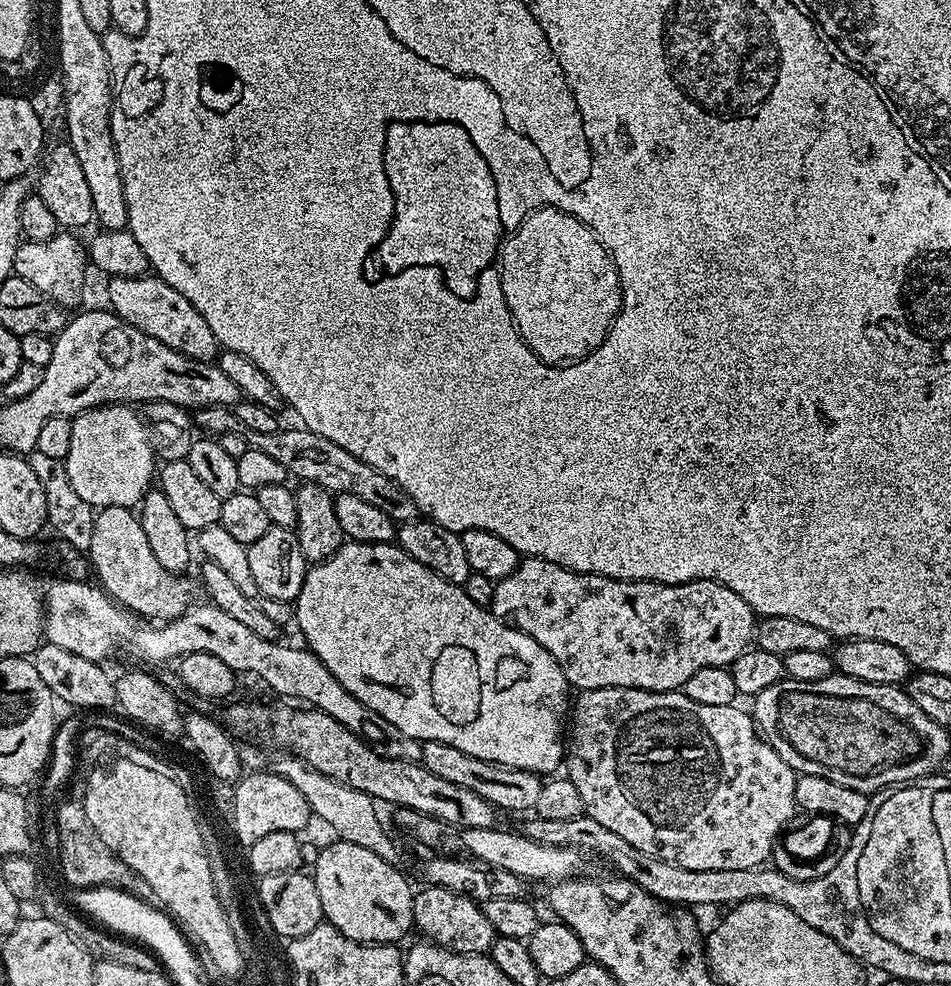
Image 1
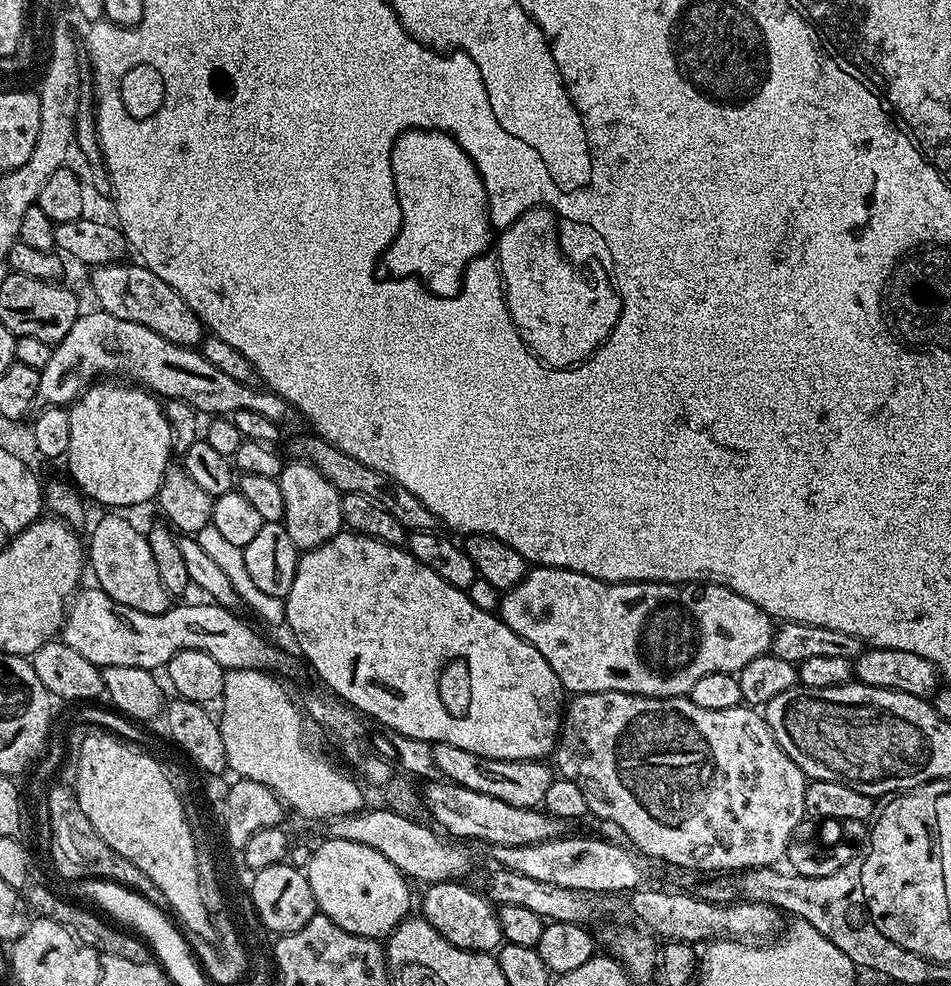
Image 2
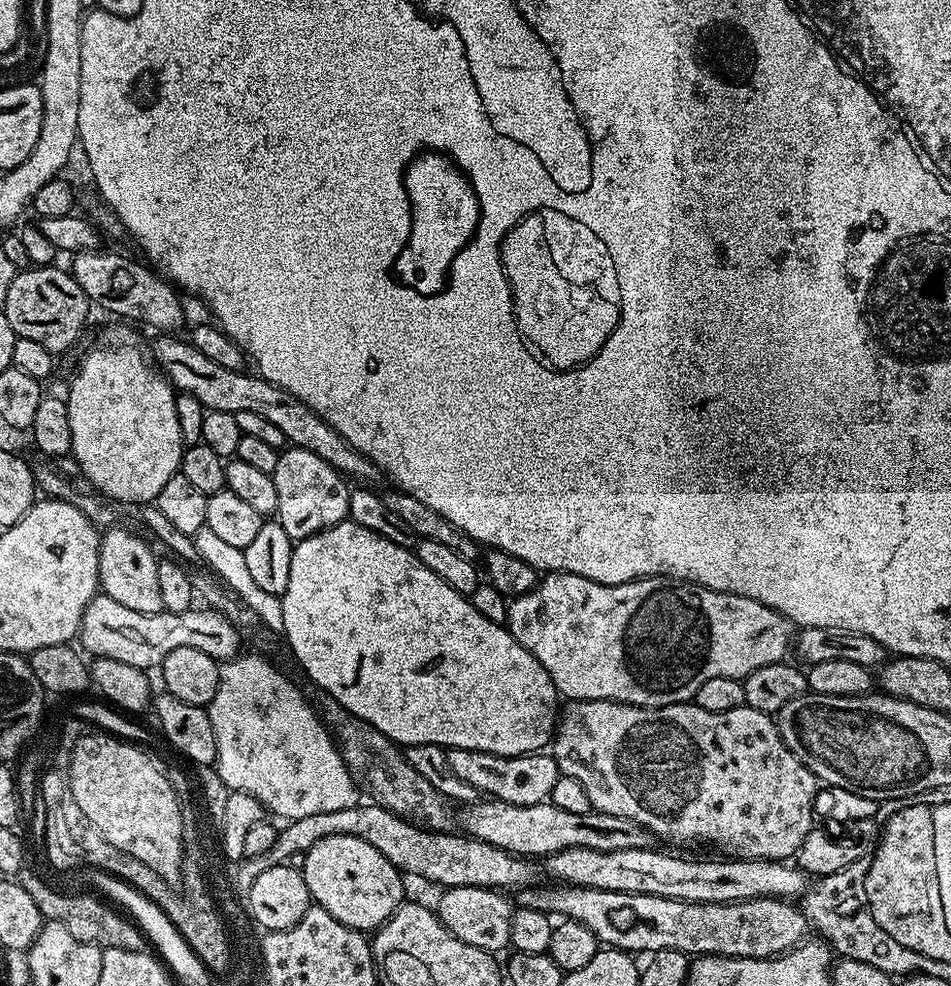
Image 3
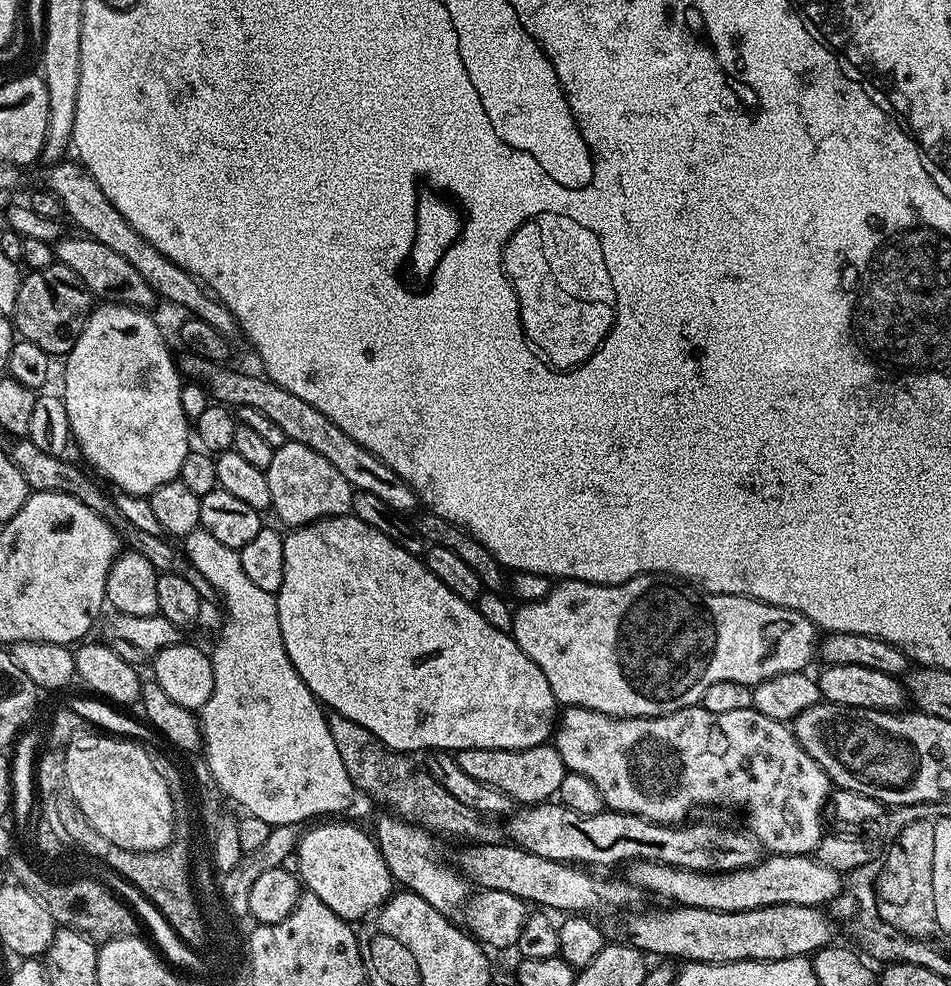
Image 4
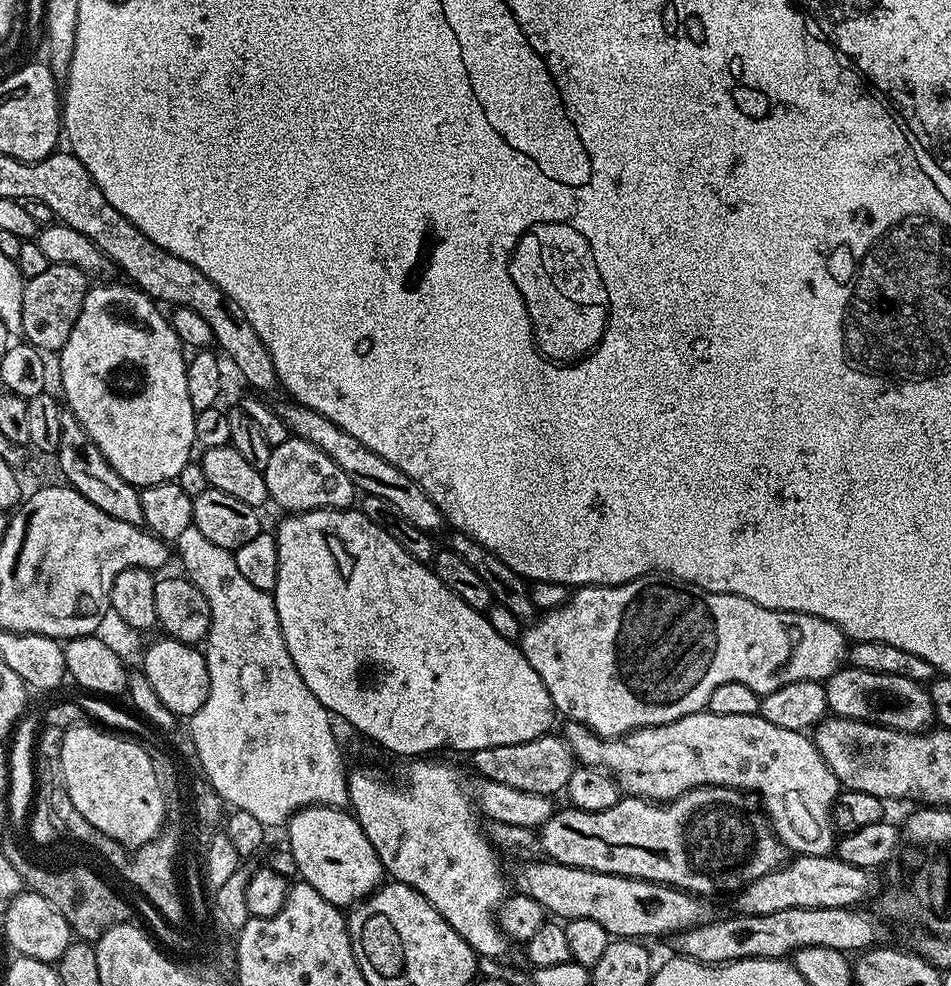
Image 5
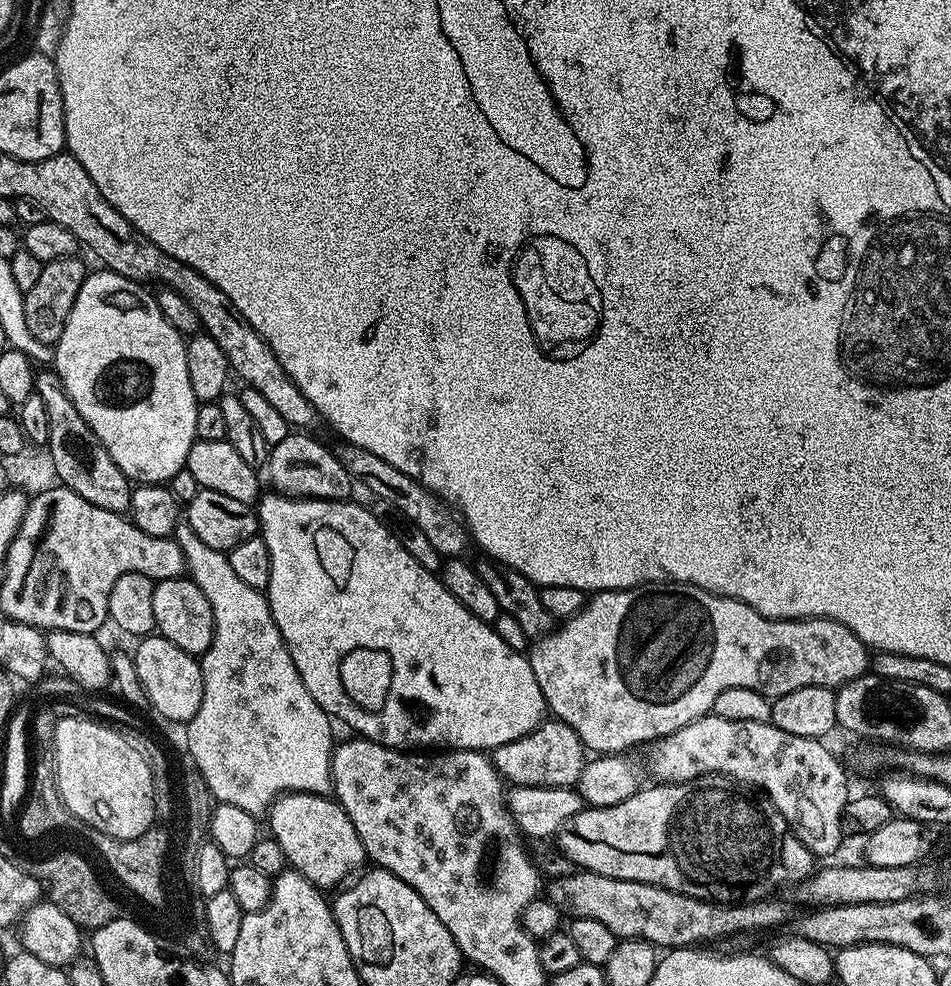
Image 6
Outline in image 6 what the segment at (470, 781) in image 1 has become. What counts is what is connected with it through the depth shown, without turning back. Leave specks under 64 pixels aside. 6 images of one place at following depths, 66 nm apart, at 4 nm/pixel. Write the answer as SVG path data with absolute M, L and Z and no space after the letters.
M548 718L530 734L491 749L490 755L492 765L500 771L501 777L509 785L570 788L575 785L578 774L582 774L586 749L569 724Z

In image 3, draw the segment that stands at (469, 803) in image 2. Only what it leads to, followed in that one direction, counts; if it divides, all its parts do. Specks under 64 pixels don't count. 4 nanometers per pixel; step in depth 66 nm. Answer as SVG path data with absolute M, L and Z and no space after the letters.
M481 798L475 804L461 807L459 811L458 824L467 835L525 858L553 856L555 852L570 850L574 846L609 852L647 848L650 844L647 830L626 818L595 810L586 814L570 814L566 810L558 810L558 806L550 802L534 806L514 806L510 802Z

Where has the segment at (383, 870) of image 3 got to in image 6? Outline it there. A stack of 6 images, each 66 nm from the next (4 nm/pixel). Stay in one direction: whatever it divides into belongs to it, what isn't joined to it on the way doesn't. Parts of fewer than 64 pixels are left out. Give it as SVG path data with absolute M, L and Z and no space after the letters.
M289 792L273 802L266 813L267 820L267 831L282 848L287 863L321 890L343 885L365 867L366 857L358 830L354 830L354 822L350 822L346 810L335 799L309 792Z

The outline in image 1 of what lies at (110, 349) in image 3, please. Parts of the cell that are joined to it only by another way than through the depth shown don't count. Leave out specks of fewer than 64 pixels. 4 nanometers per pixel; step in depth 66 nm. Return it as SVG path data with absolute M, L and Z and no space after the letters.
M103 404L101 408L92 408L72 420L70 430L70 450L63 460L66 474L76 493L97 510L110 506L122 506L135 509L140 499L153 487L158 472L158 459L152 449L150 425L143 415L140 416L130 404Z

